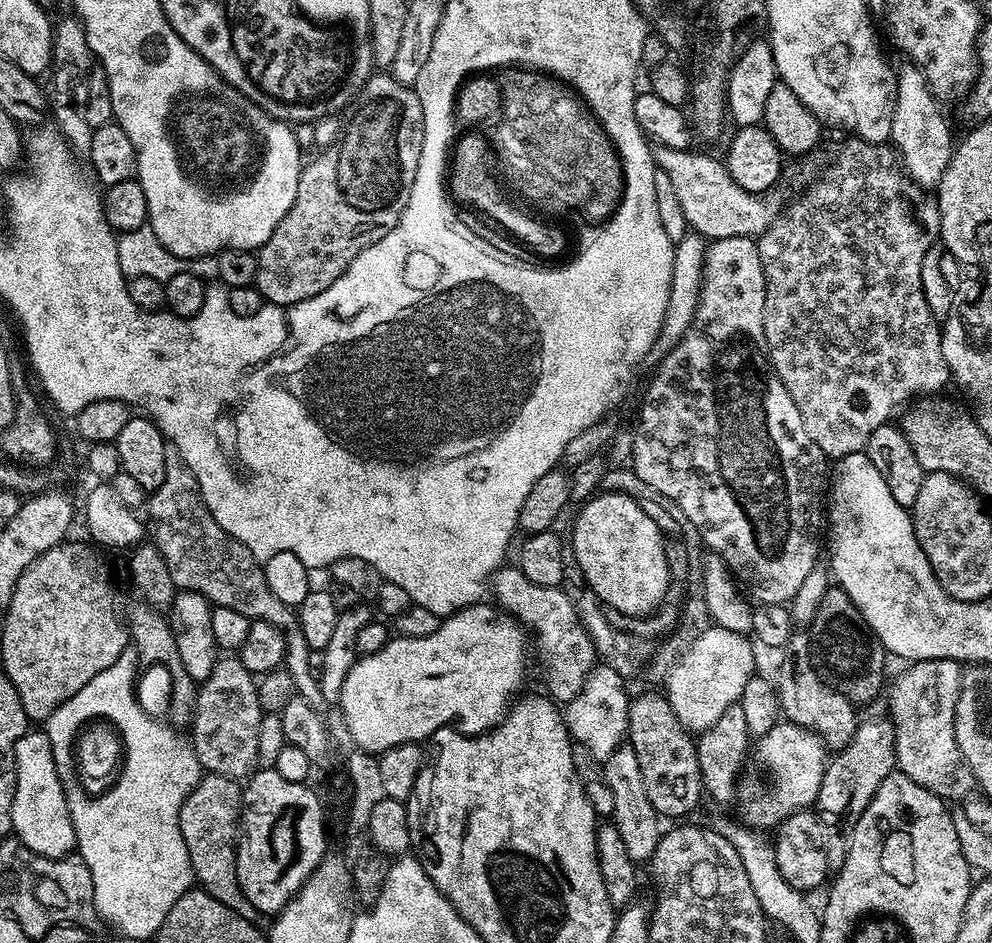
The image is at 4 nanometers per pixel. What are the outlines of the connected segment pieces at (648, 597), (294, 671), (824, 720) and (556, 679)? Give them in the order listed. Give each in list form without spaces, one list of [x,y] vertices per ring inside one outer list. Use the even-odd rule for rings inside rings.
[[[601,491],[579,510],[570,547],[588,587],[601,605],[627,616],[651,616],[662,602],[670,581],[668,556],[664,553],[665,534],[642,510],[640,501],[624,493]]]
[[[166,442],[166,473],[161,486],[149,497],[148,534],[170,571],[179,591],[200,593],[214,606],[237,610],[249,620],[268,621],[284,634],[283,667],[290,674],[295,693],[321,717],[327,715],[330,701],[322,694],[319,679],[310,670],[311,649],[306,645],[295,611],[275,597],[266,583],[265,572],[244,543],[219,526],[201,496],[196,475],[184,464],[178,446]]]
[[[793,631],[786,645],[786,653],[780,660],[780,673],[774,676],[776,693],[780,699],[783,719],[790,724],[819,736],[820,743],[828,750],[845,748],[856,733],[857,709],[844,696],[833,691],[820,678],[814,667],[814,656],[810,651],[810,636],[807,631]]]
[[[501,566],[492,573],[490,577],[490,592],[496,595],[495,603],[510,616],[515,616],[517,623],[520,623],[530,634],[534,634],[534,644],[538,654],[538,660],[542,668],[542,678],[547,689],[547,695],[558,704],[567,704],[578,694],[585,682],[589,670],[595,665],[597,654],[586,634],[581,620],[578,618],[574,606],[561,587],[538,586],[531,582],[530,578],[522,574],[519,566]]]

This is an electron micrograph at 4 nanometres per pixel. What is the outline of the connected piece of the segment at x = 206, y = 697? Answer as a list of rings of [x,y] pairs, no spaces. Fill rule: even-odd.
[[[228,654],[217,659],[214,670],[210,670],[210,678],[206,678],[199,685],[196,694],[197,711],[193,712],[190,721],[192,736],[190,743],[196,751],[196,757],[201,769],[205,773],[213,772],[229,776],[231,780],[243,781],[257,767],[258,758],[258,726],[262,722],[265,712],[258,702],[257,681],[251,672],[242,666],[242,662],[235,655]]]

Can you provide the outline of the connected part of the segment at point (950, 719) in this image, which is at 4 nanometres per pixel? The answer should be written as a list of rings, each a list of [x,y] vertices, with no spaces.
[[[918,660],[907,665],[908,668],[892,684],[892,697],[888,700],[888,708],[893,728],[896,729],[896,763],[899,771],[904,772],[918,786],[926,786],[935,796],[945,802],[956,802],[959,796],[973,791],[972,772],[966,762],[960,759],[958,742],[954,734],[954,718],[956,703],[960,697],[960,677],[962,668],[954,660]]]

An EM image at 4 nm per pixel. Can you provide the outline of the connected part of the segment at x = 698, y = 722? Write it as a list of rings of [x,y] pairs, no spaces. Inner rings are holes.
[[[711,626],[692,644],[692,649],[668,672],[666,695],[678,722],[693,734],[711,728],[727,707],[739,701],[746,682],[757,671],[753,641],[745,633]]]

